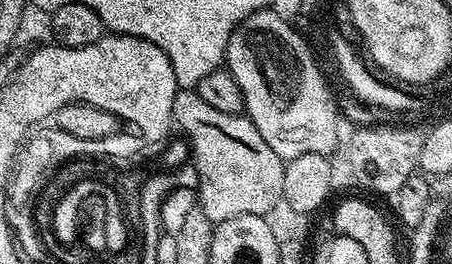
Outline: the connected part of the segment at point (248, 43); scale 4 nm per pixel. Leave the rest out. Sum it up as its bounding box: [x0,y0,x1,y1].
[223,16,342,162]

